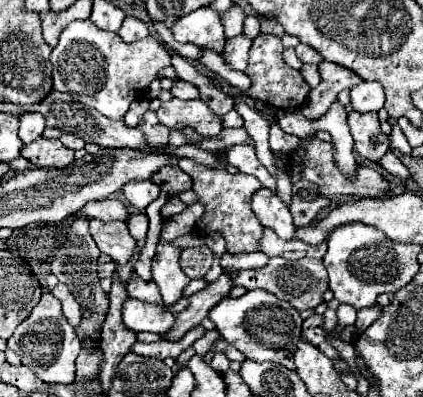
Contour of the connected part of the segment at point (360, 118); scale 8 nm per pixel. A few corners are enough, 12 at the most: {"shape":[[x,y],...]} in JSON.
{"shape":[[349,113],[355,151],[379,161],[389,151],[377,113]]}

